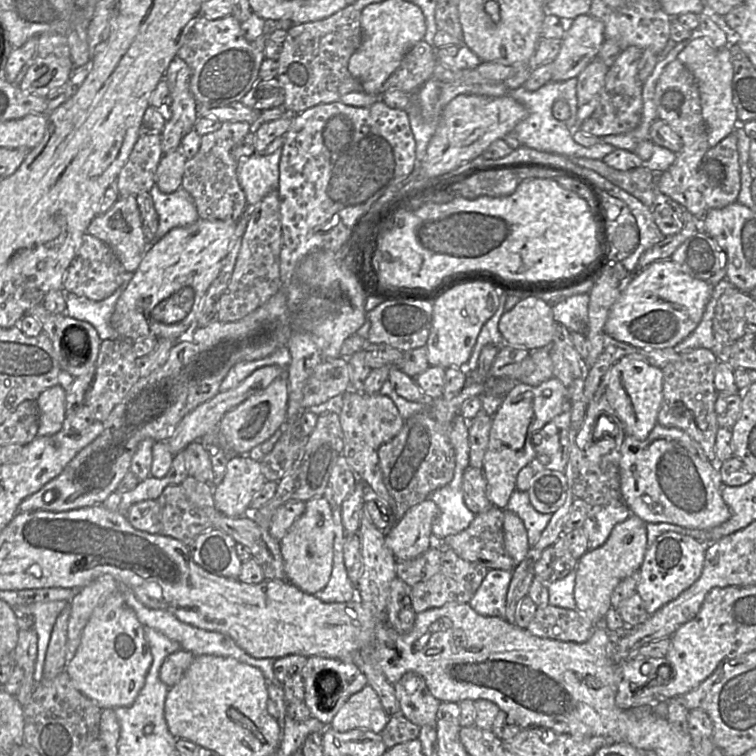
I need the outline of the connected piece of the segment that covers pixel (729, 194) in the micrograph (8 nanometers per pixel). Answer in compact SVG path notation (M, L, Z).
M735 130L707 150L698 173L707 212L737 201L741 181Z

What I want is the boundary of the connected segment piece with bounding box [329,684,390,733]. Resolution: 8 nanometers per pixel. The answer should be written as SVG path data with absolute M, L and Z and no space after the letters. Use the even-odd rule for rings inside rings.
M366 685L349 697L333 717L330 727L338 732L364 729L381 733L389 721L376 691Z

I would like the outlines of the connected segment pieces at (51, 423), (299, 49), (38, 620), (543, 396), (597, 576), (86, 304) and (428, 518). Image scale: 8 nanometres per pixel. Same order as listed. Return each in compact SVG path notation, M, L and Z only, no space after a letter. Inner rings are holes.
M57 384L44 390L36 400L39 409L38 436L51 436L63 429L66 421L66 391Z
M350 4L327 18L296 24L287 30L277 58L276 77L284 90L286 109L298 114L318 104L339 101L349 92L363 90L348 70L350 57L361 45L360 17L361 11Z
M59 600L11 607L16 617L22 618L26 615L33 617L32 629L37 634L37 657L33 676L36 683L39 683L43 678L46 651L55 621L69 603L65 600Z
M556 377L531 386L518 382L506 395L492 416L489 443L483 460L483 473L487 482L487 497L493 506L504 510L516 489L519 471L535 457L532 436L561 414L567 407L567 390Z
M630 515L624 522L615 525L602 546L588 550L577 562L574 587L576 610L594 625L605 619L612 608L611 596L614 589L623 579L639 571L647 548L646 522L642 519Z
M125 272L123 283L110 296L100 301L93 301L86 297L80 297L66 292L66 314L77 320L90 323L98 332L100 339L121 338L111 324L111 317L116 303L132 279L134 272Z
M425 499L385 532L386 545L397 560L414 559L434 544L432 524L439 513L438 506L431 499Z

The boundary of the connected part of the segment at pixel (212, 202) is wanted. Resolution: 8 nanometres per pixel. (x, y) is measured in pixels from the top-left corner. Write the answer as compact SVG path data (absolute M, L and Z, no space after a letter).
M225 121L218 130L201 136L198 152L193 158L186 160L181 187L192 196L199 219L237 222L245 210L247 206L246 196L237 178L238 161L233 158L232 149L252 130L252 128L253 127L247 122Z

